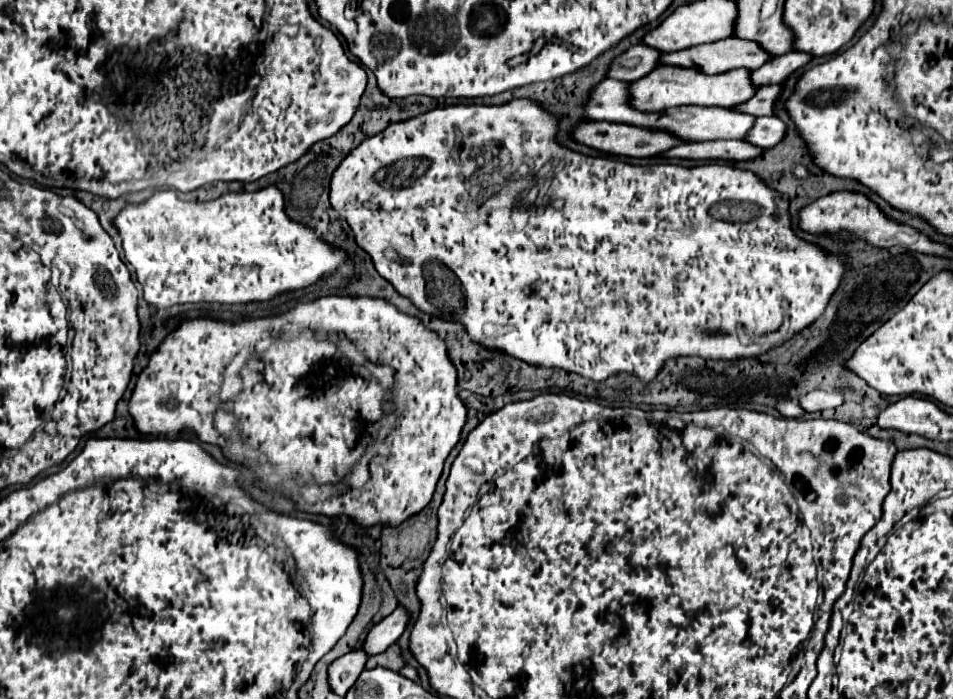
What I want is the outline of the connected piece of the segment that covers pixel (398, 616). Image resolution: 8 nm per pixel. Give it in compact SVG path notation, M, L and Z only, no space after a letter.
M398 605L386 619L382 619L378 625L370 629L362 649L368 655L386 651L394 641L398 641L398 637L404 633L408 623L410 623L410 613L402 605Z

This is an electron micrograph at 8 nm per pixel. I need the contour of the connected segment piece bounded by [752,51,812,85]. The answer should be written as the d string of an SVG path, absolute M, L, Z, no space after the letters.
M790 51L790 53L784 53L780 57L772 59L772 63L766 63L764 67L754 69L752 79L758 85L784 83L792 73L796 73L798 69L802 69L810 61L812 61L812 55L808 55L804 51Z

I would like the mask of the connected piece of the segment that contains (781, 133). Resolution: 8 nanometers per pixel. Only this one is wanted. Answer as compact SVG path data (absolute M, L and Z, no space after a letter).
M758 117L756 127L752 127L752 135L746 141L756 143L762 149L770 149L778 145L786 137L786 123L778 117Z

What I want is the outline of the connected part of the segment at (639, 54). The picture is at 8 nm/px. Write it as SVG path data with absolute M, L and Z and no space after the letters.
M636 45L628 49L624 55L616 57L612 63L612 79L620 81L638 81L652 73L656 67L660 67L662 51L648 47L648 45Z

